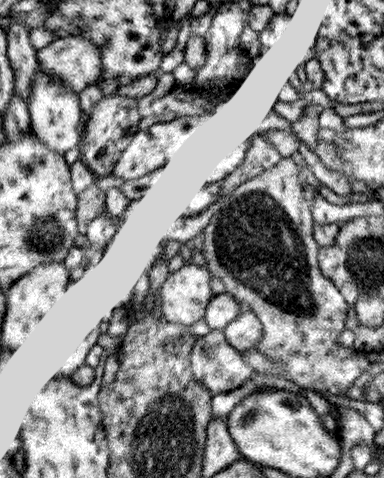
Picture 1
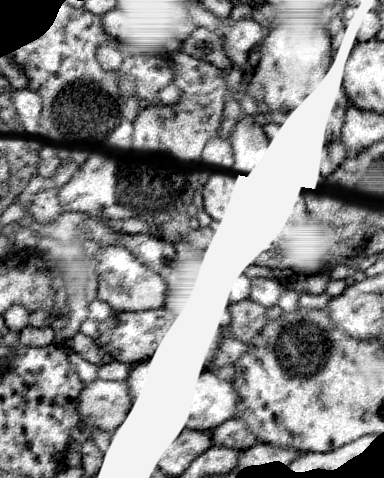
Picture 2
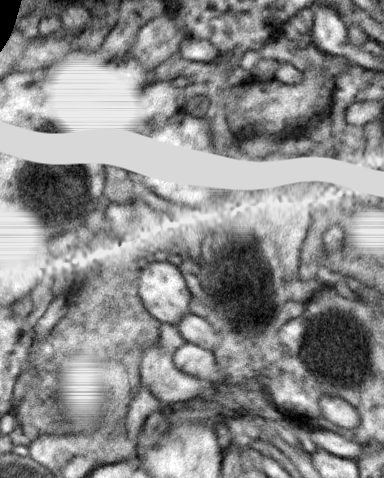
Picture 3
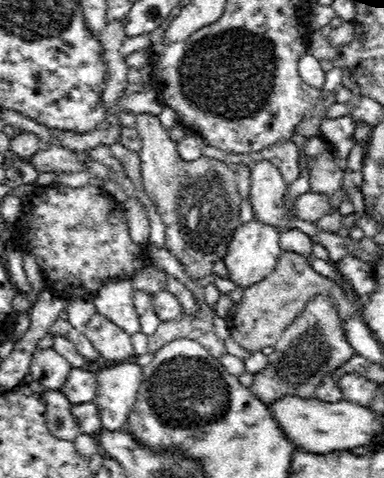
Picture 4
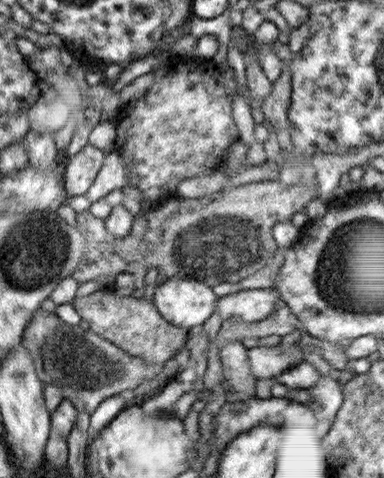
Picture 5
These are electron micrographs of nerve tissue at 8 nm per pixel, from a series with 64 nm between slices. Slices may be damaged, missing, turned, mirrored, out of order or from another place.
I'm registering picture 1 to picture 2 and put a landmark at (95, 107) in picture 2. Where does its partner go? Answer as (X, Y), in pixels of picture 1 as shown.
(370, 273)

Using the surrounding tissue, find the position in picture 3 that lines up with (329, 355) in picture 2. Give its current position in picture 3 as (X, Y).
(29, 191)

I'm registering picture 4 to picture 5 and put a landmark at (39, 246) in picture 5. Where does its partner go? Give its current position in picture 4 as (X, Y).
(183, 390)

